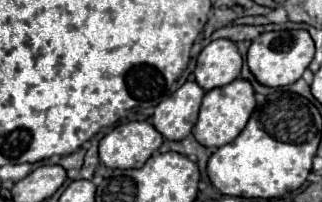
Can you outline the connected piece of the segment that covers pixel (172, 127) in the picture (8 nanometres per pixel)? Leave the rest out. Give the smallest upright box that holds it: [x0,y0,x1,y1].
[152,81,204,141]

